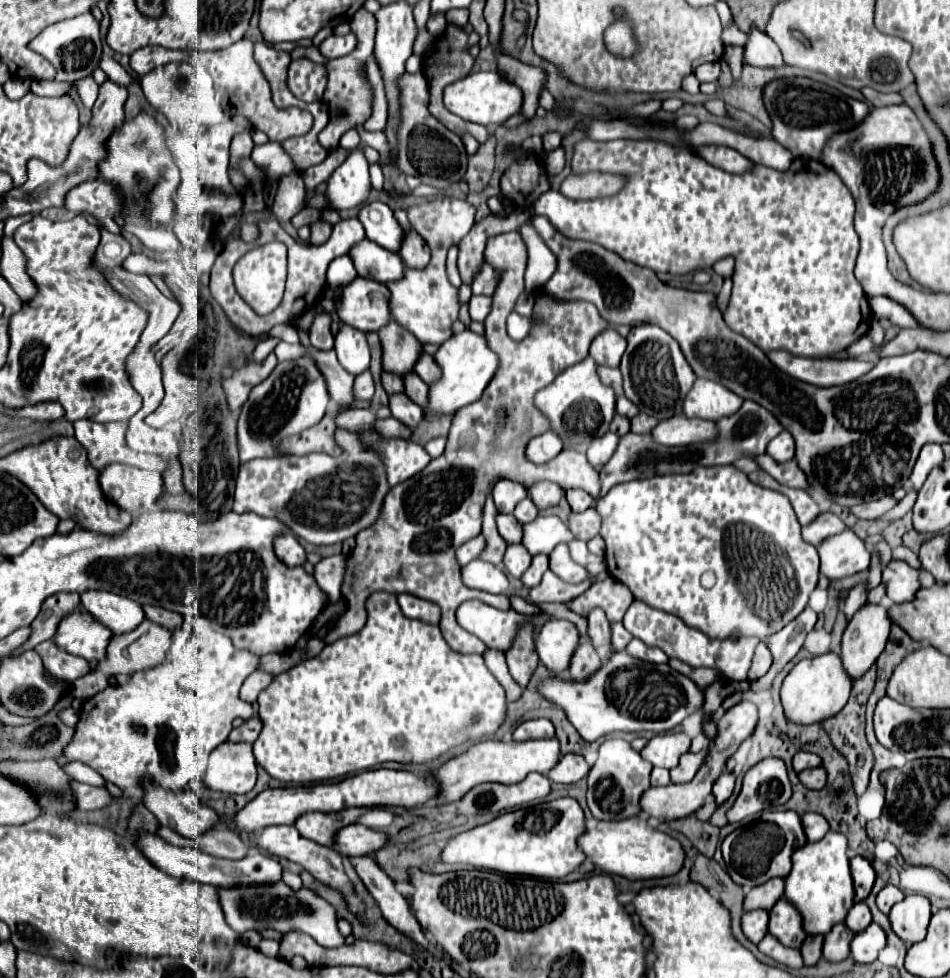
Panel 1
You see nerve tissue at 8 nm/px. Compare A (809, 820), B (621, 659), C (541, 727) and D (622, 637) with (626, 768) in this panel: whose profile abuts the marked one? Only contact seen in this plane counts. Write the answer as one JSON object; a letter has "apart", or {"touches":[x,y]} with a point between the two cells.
{"A":"apart","B":{"touches":[612,735]},"C":"apart","D":"apart"}

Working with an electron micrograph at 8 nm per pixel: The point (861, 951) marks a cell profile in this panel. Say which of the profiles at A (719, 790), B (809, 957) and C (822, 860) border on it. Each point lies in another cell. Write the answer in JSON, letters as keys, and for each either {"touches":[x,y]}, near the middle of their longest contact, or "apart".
{"A":"apart","B":"apart","C":"apart"}

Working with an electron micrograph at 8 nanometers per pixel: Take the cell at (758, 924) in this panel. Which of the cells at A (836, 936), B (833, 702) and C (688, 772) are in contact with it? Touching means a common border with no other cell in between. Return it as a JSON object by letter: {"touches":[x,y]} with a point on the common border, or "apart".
{"A":"apart","B":"apart","C":"apart"}

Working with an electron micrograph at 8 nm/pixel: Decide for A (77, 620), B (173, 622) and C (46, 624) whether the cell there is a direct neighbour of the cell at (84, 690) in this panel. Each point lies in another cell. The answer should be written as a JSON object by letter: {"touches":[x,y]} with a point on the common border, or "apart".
{"A":{"touches":[107,649]},"B":{"touches":[159,624]},"C":"apart"}

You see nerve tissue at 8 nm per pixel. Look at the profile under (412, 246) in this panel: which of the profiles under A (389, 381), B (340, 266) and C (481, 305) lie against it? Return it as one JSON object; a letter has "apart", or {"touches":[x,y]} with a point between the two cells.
{"A":"apart","B":"apart","C":"apart"}

